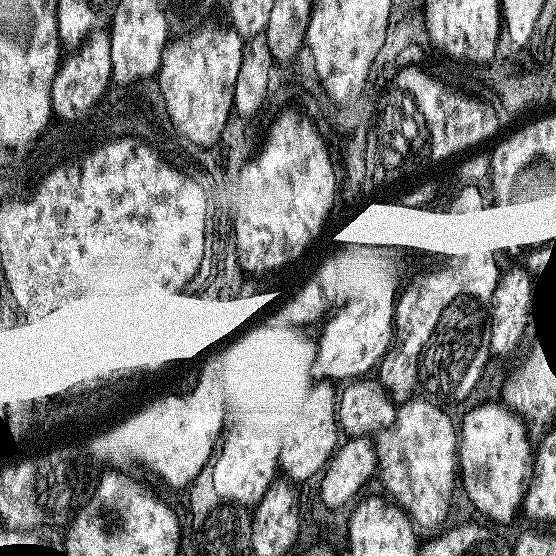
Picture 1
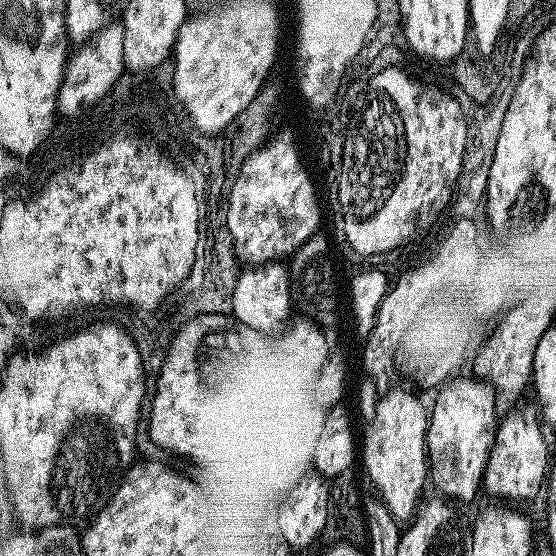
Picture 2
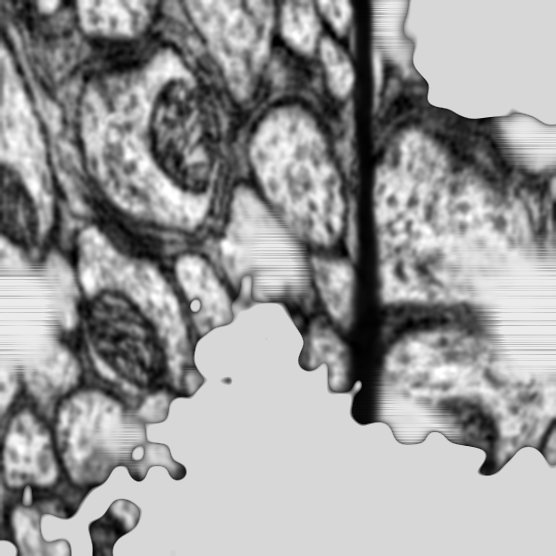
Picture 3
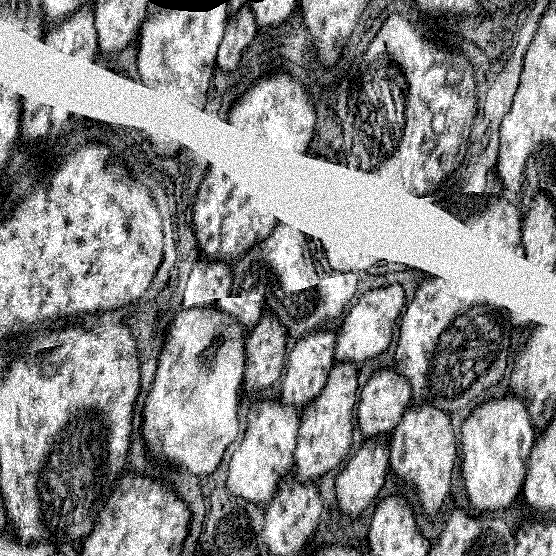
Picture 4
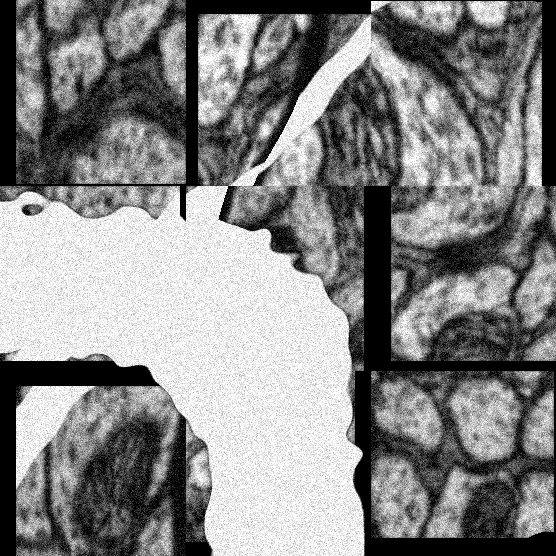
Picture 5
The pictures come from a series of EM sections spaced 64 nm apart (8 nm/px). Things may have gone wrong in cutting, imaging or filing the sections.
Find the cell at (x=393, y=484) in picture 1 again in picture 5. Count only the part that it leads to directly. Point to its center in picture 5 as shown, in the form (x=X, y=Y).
(x=405, y=413)

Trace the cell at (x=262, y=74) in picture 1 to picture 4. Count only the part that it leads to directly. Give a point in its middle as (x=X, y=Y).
(x=242, y=29)

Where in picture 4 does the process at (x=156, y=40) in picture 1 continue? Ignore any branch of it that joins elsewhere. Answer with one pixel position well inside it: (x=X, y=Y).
(x=118, y=14)

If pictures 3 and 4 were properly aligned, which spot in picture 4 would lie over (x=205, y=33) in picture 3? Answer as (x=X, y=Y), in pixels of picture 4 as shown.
(x=364, y=5)

